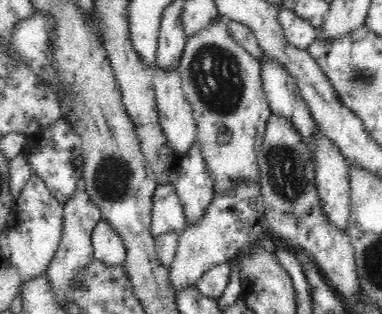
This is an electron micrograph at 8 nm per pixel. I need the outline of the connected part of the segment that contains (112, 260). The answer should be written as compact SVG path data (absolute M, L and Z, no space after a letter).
M104 220L94 227L91 241L94 258L102 261L104 265L119 267L125 264L126 249L123 240Z

